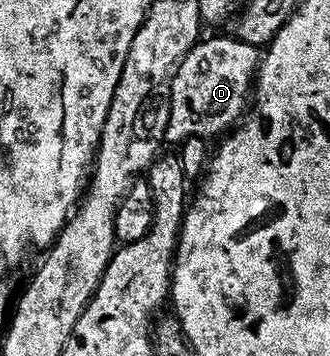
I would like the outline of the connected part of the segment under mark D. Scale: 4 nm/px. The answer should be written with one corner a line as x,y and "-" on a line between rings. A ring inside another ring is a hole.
234,36
227,37
201,37
184,53
184,59
170,79
172,115
168,118
168,126
174,133
180,134
181,139
193,136
219,139
225,132
231,131
249,109
262,54
255,46

